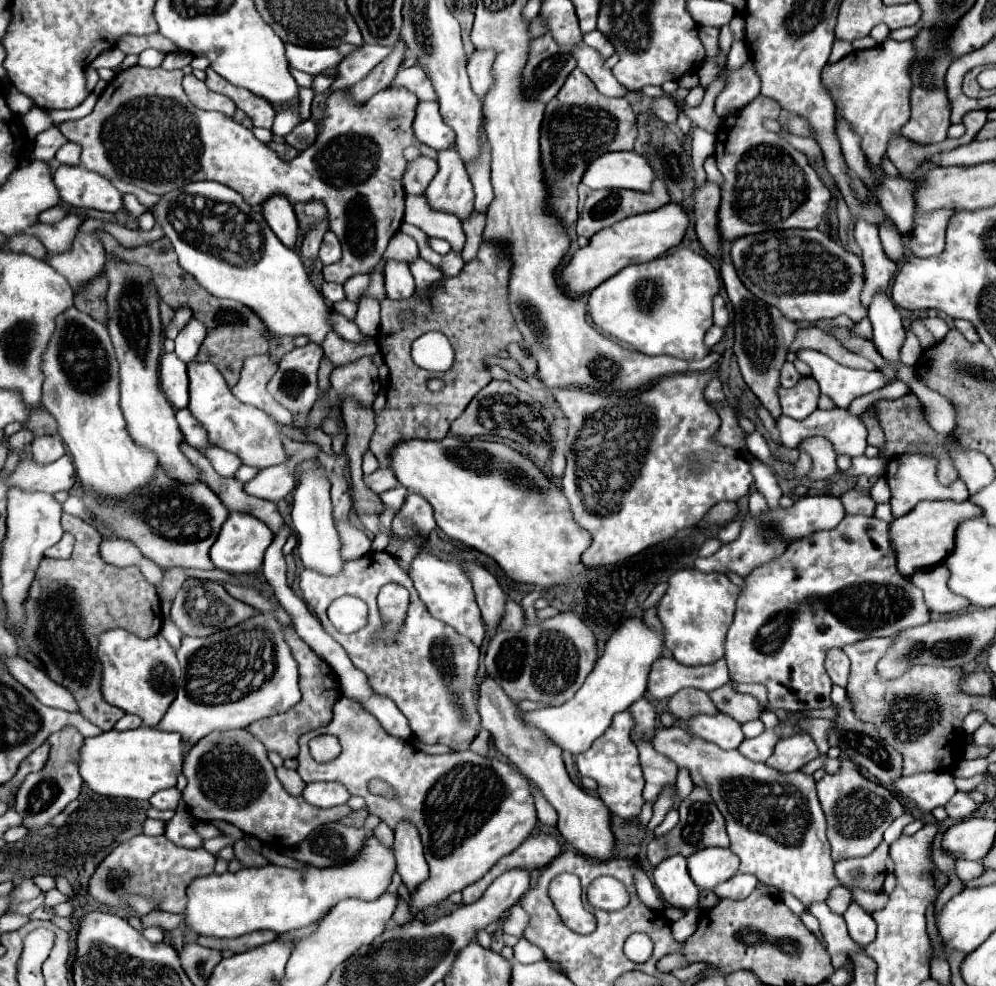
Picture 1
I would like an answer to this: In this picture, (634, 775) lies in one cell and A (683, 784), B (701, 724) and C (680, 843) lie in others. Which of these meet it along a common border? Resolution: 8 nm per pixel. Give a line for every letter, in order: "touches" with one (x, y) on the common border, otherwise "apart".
A: apart
B: apart
C: apart

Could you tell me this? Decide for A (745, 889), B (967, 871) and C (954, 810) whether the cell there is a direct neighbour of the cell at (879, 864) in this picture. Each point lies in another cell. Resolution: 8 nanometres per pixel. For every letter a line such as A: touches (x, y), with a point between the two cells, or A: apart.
A: apart
B: apart
C: apart

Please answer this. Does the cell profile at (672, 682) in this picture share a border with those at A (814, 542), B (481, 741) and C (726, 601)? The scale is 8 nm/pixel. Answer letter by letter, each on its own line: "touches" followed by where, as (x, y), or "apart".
A: touches (727, 669)
B: apart
C: touches (694, 665)

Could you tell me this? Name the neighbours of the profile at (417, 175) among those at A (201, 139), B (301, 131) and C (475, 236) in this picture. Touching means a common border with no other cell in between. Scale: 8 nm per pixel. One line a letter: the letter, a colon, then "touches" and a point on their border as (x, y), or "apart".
A: touches (401, 179)
B: apart
C: apart

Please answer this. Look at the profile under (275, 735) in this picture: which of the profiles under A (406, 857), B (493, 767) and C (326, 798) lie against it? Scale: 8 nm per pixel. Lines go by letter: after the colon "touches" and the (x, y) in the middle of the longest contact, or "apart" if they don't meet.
A: apart
B: touches (317, 727)
C: apart

